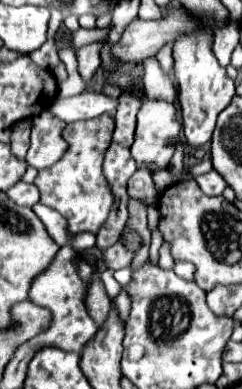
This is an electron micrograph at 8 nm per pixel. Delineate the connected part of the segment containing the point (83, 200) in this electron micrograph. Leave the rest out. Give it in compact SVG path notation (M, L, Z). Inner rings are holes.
M110 114L66 124L62 136L68 142L68 150L64 152L60 162L56 162L46 170L40 170L34 180L36 188L40 190L40 202L58 210L66 218L70 236L82 232L96 234L96 230L100 230L100 226L108 218L108 210L112 208L114 198L108 180L104 180L102 162L112 140L112 132L114 132L114 118Z

